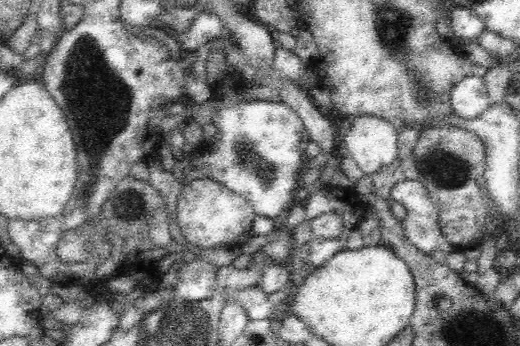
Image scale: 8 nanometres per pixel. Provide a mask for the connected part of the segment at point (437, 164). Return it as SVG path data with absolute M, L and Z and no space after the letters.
M431 125L421 128L419 137L407 158L395 158L389 166L382 167L370 175L373 192L389 205L395 219L403 216L401 205L391 197L395 183L419 180L438 209L442 234L455 249L465 250L476 246L484 235L485 217L492 208L489 196L486 201L479 192L477 181L484 177L485 144L468 129L451 125Z

